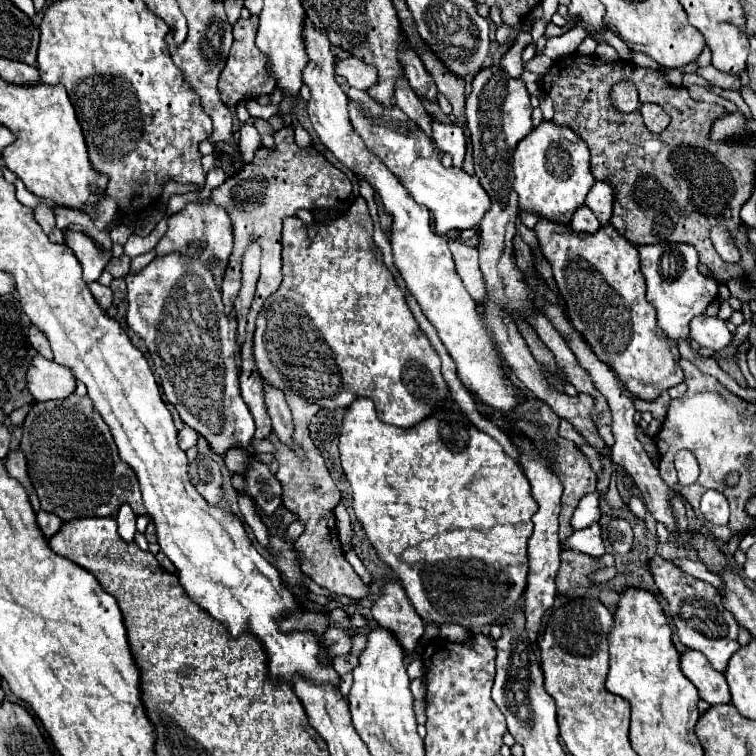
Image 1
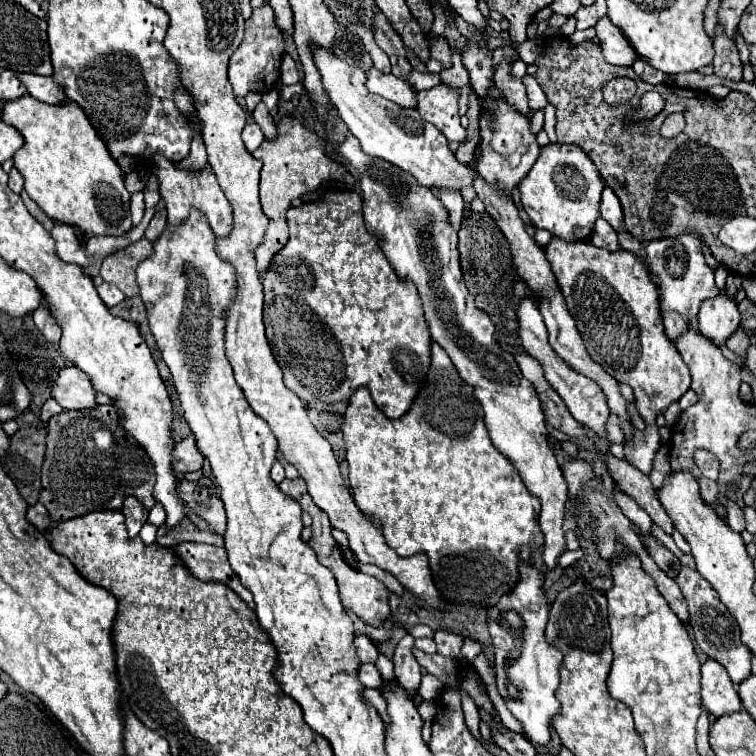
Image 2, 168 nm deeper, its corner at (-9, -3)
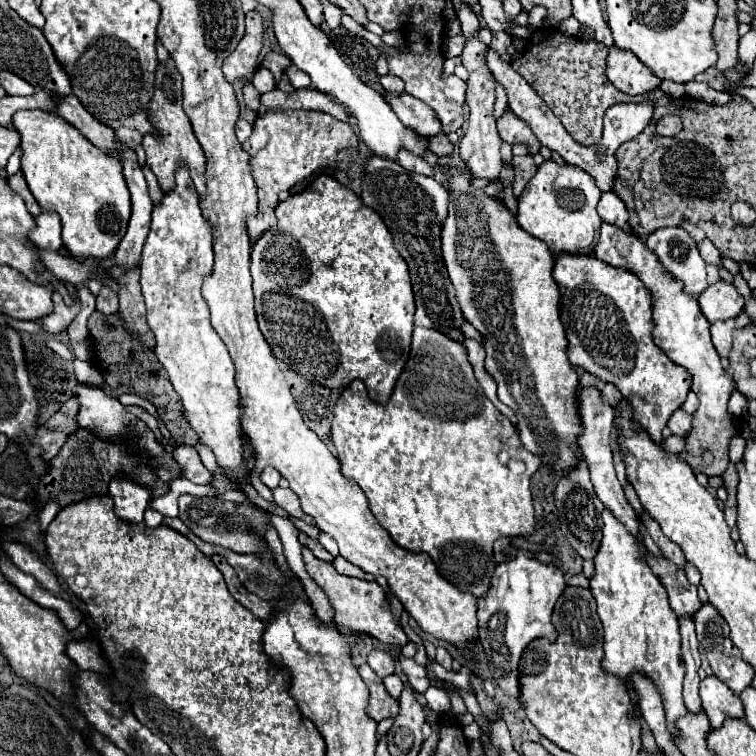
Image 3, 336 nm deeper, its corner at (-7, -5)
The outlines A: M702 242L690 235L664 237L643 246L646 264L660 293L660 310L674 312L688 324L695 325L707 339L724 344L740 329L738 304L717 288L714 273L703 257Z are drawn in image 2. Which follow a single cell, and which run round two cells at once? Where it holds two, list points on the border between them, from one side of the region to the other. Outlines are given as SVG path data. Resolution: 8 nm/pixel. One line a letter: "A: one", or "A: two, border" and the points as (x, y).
A: two, border (722, 292), (706, 300), (698, 308), (696, 323)

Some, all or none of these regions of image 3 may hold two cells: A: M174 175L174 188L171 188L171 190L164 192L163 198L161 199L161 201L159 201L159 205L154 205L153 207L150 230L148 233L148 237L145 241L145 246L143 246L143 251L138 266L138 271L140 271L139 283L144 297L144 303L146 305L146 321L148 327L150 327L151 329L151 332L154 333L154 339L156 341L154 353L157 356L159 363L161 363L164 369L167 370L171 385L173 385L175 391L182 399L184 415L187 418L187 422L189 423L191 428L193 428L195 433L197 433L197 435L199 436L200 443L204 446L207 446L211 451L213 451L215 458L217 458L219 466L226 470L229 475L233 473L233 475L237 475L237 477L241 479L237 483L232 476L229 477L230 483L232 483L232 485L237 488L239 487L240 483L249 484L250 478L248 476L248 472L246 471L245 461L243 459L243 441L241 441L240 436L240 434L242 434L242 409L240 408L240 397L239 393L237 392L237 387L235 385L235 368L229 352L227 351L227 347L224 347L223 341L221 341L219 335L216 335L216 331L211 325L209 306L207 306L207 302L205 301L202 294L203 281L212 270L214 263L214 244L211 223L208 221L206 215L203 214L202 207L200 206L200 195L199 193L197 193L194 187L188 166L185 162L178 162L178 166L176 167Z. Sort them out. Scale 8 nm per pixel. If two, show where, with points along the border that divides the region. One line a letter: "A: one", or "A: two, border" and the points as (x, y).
A: one

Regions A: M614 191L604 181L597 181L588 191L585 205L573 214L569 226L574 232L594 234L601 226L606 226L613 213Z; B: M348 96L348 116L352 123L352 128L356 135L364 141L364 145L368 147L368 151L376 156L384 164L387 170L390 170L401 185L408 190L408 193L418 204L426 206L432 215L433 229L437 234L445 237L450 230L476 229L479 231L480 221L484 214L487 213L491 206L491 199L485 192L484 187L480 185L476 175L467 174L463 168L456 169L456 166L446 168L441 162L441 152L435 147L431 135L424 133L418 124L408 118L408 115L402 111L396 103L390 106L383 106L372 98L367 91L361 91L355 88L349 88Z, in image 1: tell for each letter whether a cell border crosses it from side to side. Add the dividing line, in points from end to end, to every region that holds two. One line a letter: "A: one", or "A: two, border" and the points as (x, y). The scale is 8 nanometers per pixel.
A: two, border (584, 205), (595, 215), (601, 225)
B: one

